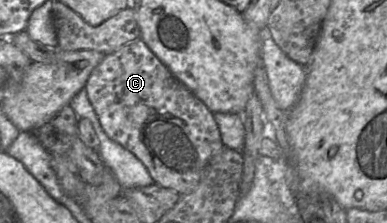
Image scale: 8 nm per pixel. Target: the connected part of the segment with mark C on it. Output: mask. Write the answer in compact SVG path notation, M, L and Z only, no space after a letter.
M139 38L115 52L106 54L103 60L92 70L87 82L86 91L89 100L98 116L100 124L106 134L115 142L133 153L146 167L154 183L176 191L180 196L192 192L198 186L204 168L208 162L217 155L224 147L219 127L215 121L214 113L197 98L171 71L161 62L161 60L150 50L146 43Z

